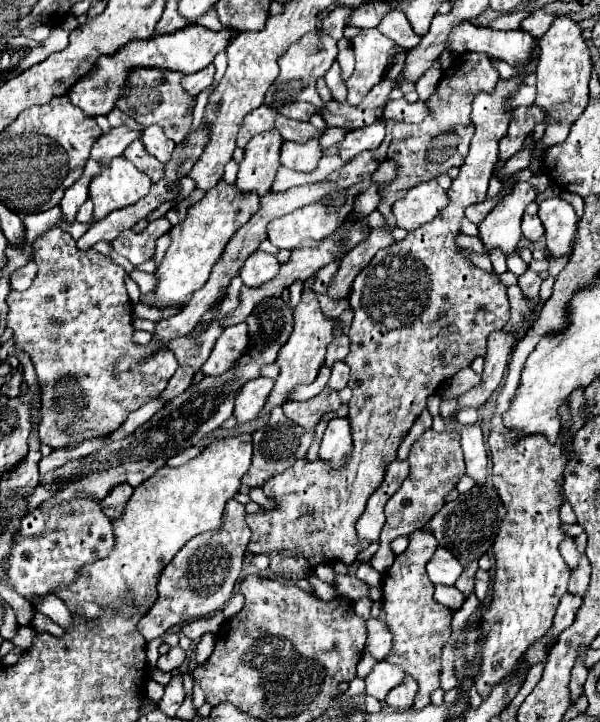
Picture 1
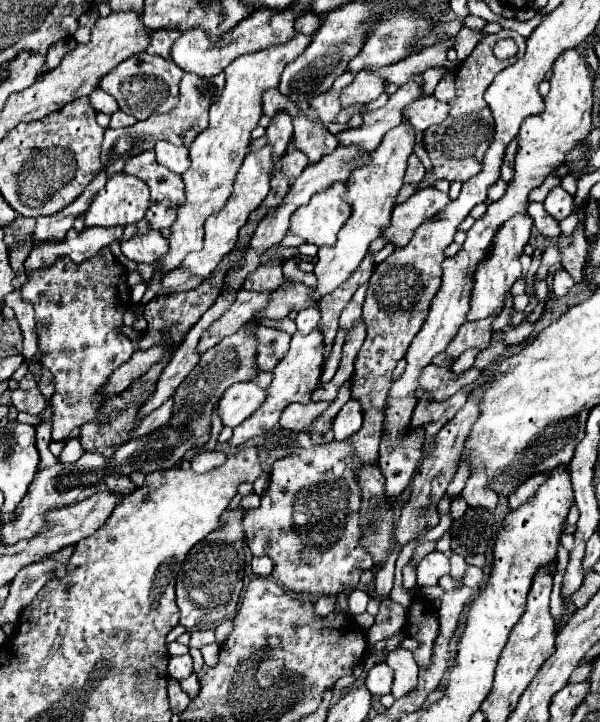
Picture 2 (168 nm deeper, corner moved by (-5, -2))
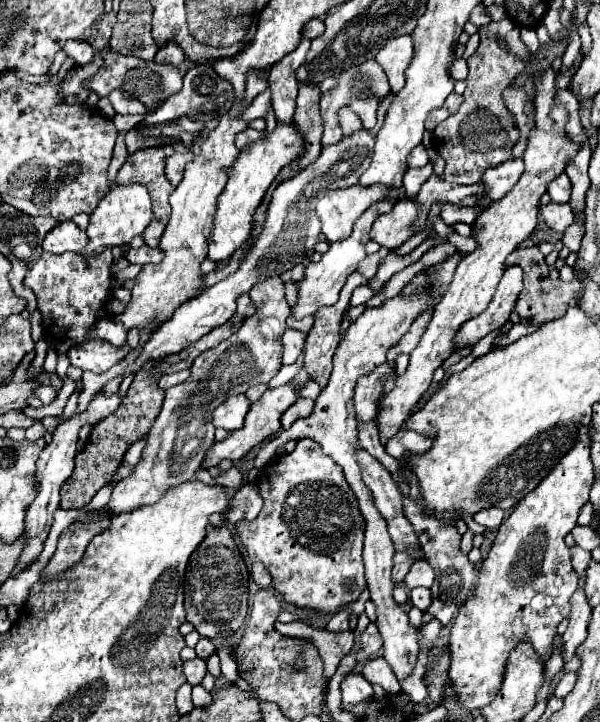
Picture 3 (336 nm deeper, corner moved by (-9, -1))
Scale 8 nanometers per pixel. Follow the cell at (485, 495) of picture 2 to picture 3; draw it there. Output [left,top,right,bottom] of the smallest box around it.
[474,507,504,529]

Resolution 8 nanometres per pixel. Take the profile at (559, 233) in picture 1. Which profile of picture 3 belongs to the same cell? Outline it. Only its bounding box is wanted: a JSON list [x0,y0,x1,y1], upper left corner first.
[548,173,570,203]

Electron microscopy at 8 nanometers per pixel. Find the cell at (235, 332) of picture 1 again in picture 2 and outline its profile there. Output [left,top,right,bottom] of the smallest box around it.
[256,326,292,372]

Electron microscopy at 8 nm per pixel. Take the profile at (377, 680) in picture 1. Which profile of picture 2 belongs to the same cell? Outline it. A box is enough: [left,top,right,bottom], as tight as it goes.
[366,664,392,696]

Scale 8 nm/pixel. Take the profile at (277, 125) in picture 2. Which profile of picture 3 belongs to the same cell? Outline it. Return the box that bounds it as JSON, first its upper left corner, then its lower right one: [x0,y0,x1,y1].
[270,39,310,123]

